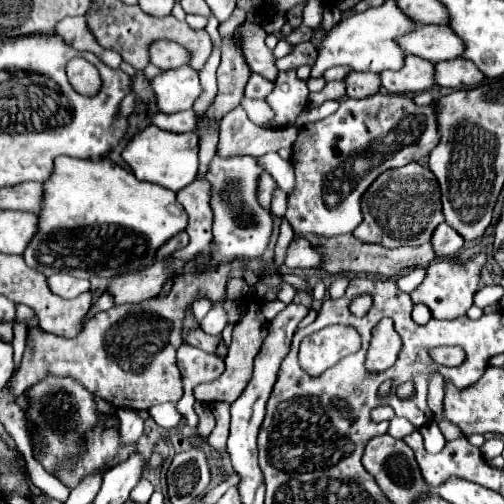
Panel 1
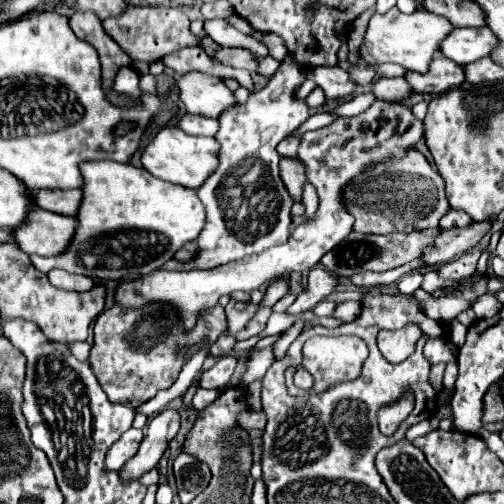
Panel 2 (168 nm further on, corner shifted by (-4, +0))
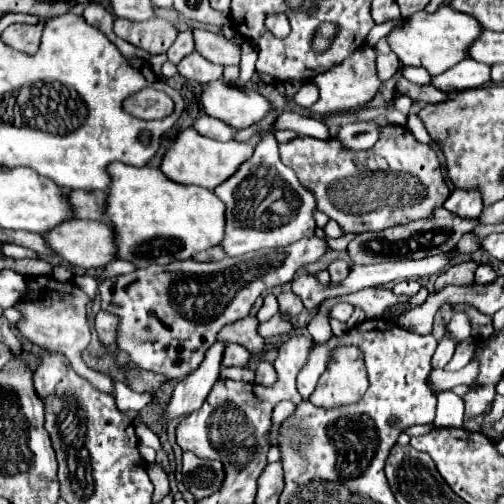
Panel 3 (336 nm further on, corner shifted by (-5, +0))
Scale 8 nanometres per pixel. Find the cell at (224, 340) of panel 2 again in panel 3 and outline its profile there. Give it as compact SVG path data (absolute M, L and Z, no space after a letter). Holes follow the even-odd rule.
M227 344L227 352L223 354L223 366L249 366L251 354L239 344Z

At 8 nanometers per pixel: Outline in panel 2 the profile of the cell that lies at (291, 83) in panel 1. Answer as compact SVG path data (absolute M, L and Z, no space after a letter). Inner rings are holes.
M286 56L268 84L254 92L244 106L232 106L220 114L220 128L214 136L220 144L218 166L198 188L198 198L206 206L206 226L196 240L198 250L192 260L178 262L172 258L160 270L216 268L288 240L292 198L278 174L276 146L310 116L306 100L296 98L296 88L304 80L306 68Z

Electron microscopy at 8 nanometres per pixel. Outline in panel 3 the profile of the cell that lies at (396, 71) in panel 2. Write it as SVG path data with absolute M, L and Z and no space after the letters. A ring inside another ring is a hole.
M405 66L403 68L403 76L411 82L417 84L431 84L431 74L425 68L413 68L413 66Z

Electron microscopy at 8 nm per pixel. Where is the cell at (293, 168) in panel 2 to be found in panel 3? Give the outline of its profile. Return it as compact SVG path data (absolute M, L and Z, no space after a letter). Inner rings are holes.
M385 124L379 128L379 140L369 150L347 150L337 138L329 140L317 140L311 136L295 136L293 140L279 144L279 156L281 162L295 170L301 184L307 188L313 188L317 210L325 212L331 220L335 220L345 232L381 232L383 228L391 228L391 224L405 224L411 220L427 218L435 210L435 206L443 204L451 190L447 186L447 180L441 170L441 160L437 152L421 144L411 130L405 126L393 126ZM373 196L395 196L395 202L373 208Z

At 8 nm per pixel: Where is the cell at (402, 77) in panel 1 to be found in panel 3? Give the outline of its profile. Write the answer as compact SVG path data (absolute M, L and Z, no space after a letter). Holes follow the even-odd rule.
M463 60L463 64L457 64L455 68L449 68L447 72L433 76L433 86L455 94L469 88L479 88L491 80L491 66L475 62L475 60Z

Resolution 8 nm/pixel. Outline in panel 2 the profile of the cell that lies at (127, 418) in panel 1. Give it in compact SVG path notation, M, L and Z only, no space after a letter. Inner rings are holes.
M130 428L128 432L124 432L122 438L118 442L114 442L112 448L108 450L106 460L104 460L104 468L106 470L120 470L122 464L134 456L134 452L138 450L142 438L144 438L142 430Z

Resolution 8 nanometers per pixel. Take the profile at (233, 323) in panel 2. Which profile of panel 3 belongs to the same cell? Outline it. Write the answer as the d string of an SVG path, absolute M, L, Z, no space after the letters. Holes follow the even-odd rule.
M267 294L267 296L263 298L261 310L257 312L257 318L259 318L259 322L265 322L265 320L269 320L271 316L275 316L277 312L279 312L279 304L277 304L275 294Z

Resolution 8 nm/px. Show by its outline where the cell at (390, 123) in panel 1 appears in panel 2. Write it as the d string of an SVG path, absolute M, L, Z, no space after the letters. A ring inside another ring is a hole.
M374 102L366 112L352 118L338 118L332 124L306 132L300 140L298 160L306 168L306 178L316 186L318 192L318 210L312 218L306 218L290 234L290 240L262 254L254 254L218 268L210 270L190 270L190 272L152 272L136 282L122 282L116 290L116 302L122 306L138 308L148 302L172 302L182 316L186 330L196 324L198 312L218 304L220 296L232 294L236 290L252 292L264 288L270 282L290 274L290 272L308 272L314 268L320 258L340 244L354 226L354 216L344 206L344 188L362 172L370 172L376 164L382 164L390 158L404 158L418 140L424 138L424 122L412 114L412 108L404 102Z

